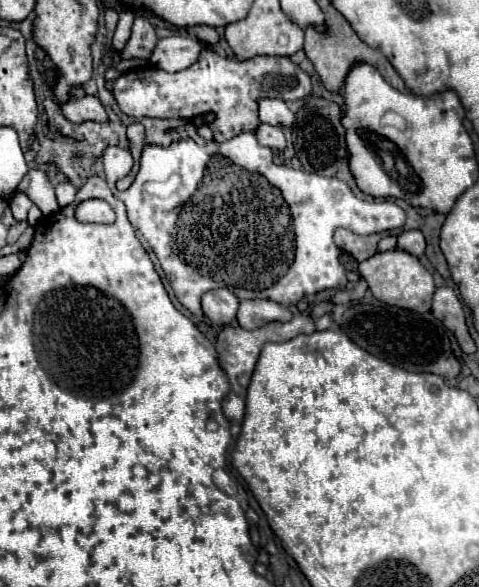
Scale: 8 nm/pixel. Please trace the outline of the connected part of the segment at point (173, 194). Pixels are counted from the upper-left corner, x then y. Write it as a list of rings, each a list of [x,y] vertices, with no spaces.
[[[241,132],[237,134],[235,138],[231,138],[225,142],[217,142],[212,140],[208,144],[195,144],[195,140],[191,138],[181,138],[181,140],[173,140],[169,146],[155,146],[155,144],[147,144],[141,152],[141,160],[139,160],[139,172],[133,180],[133,184],[119,192],[115,190],[115,150],[105,150],[103,152],[103,168],[105,168],[105,176],[107,176],[107,184],[109,188],[113,190],[113,194],[123,200],[123,204],[127,206],[127,216],[129,216],[129,222],[147,238],[149,246],[153,248],[177,300],[195,316],[201,316],[201,296],[209,290],[215,290],[215,288],[221,288],[221,286],[227,286],[239,300],[245,300],[245,298],[267,298],[267,300],[275,300],[283,306],[291,306],[291,304],[297,304],[303,296],[295,296],[295,292],[321,292],[321,290],[327,290],[327,288],[345,288],[347,284],[347,278],[345,278],[345,268],[340,263],[341,251],[333,242],[333,232],[337,228],[347,228],[355,234],[375,234],[375,232],[385,232],[385,230],[393,230],[393,228],[401,228],[405,224],[405,218],[407,214],[403,212],[403,208],[399,208],[395,202],[391,200],[379,200],[379,202],[369,202],[369,200],[361,200],[353,194],[353,190],[337,180],[337,178],[325,178],[325,176],[319,176],[319,174],[307,174],[303,170],[293,170],[293,168],[287,168],[287,166],[277,166],[273,162],[273,154],[271,154],[271,148],[267,146],[261,146],[255,138],[255,132]]]

